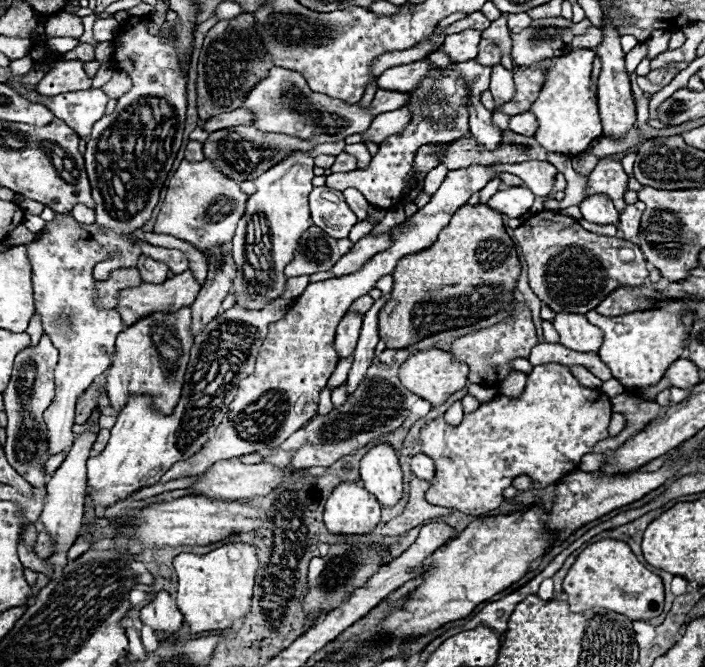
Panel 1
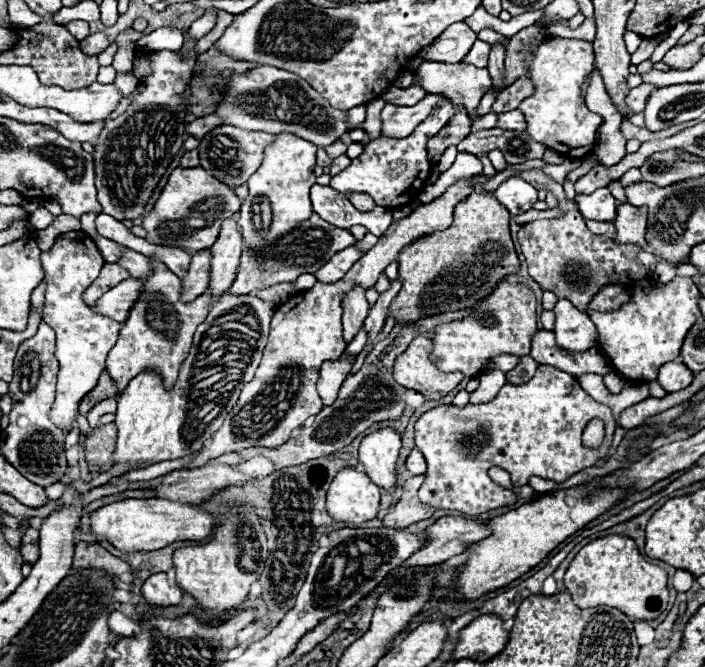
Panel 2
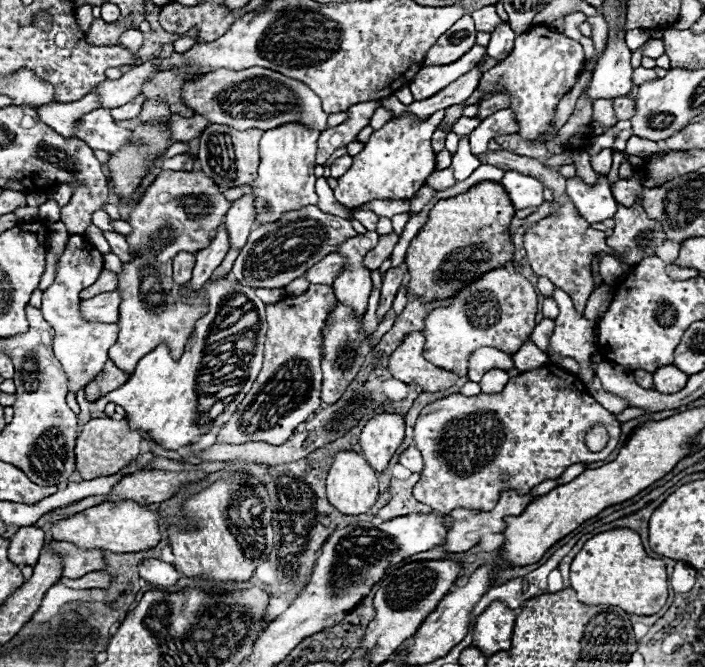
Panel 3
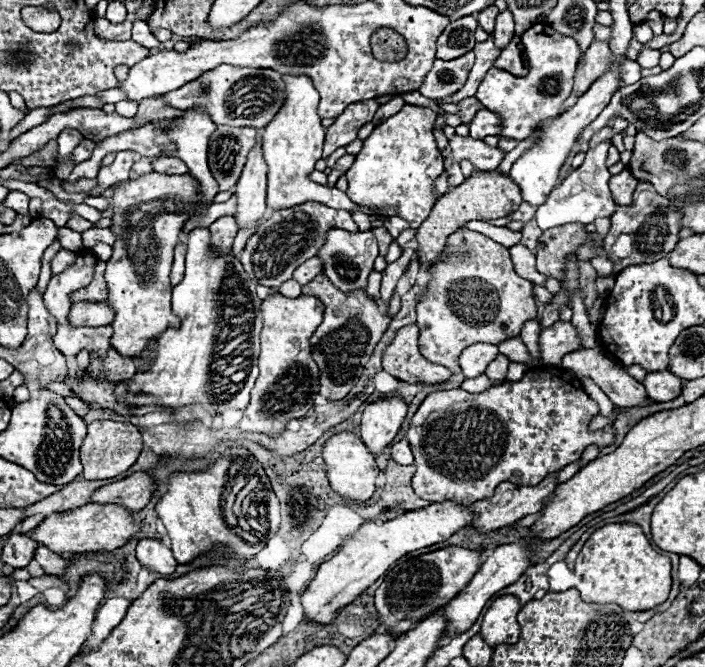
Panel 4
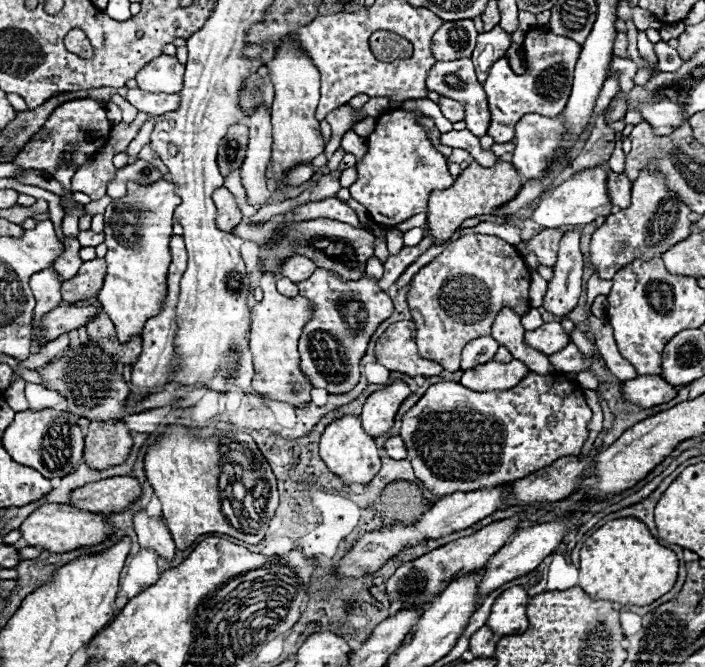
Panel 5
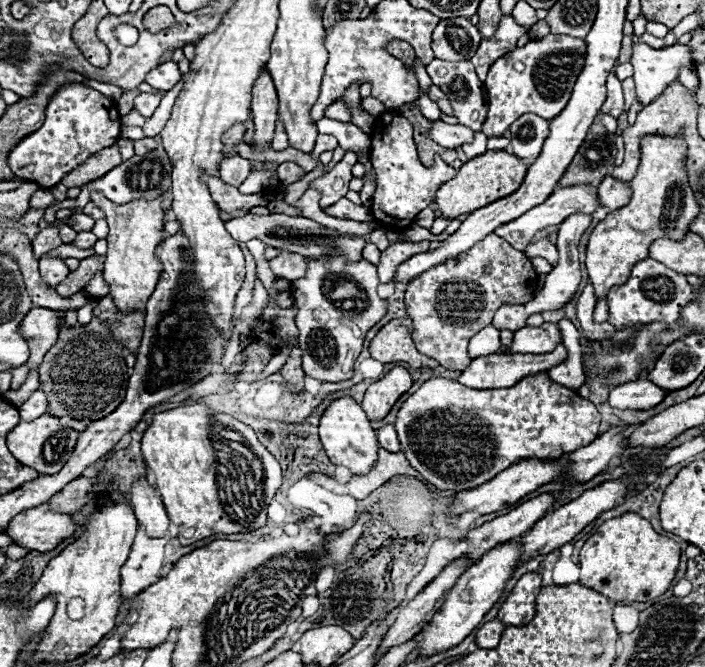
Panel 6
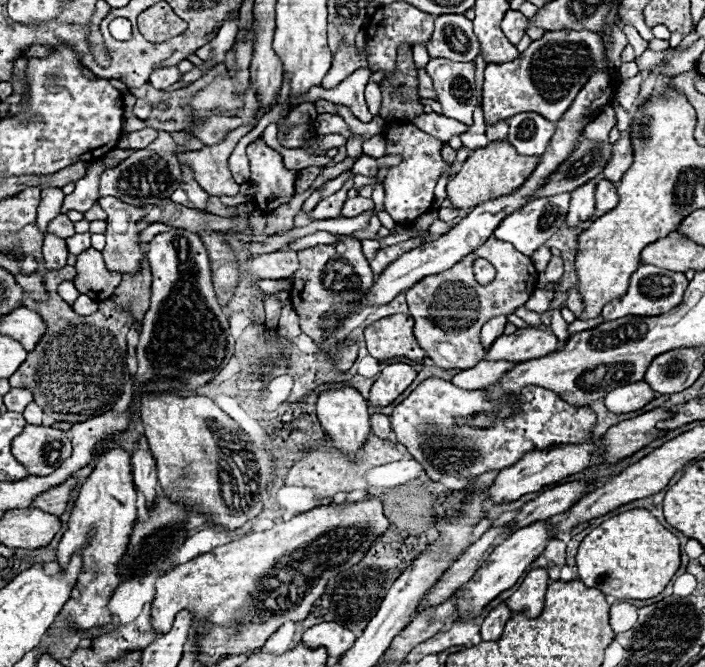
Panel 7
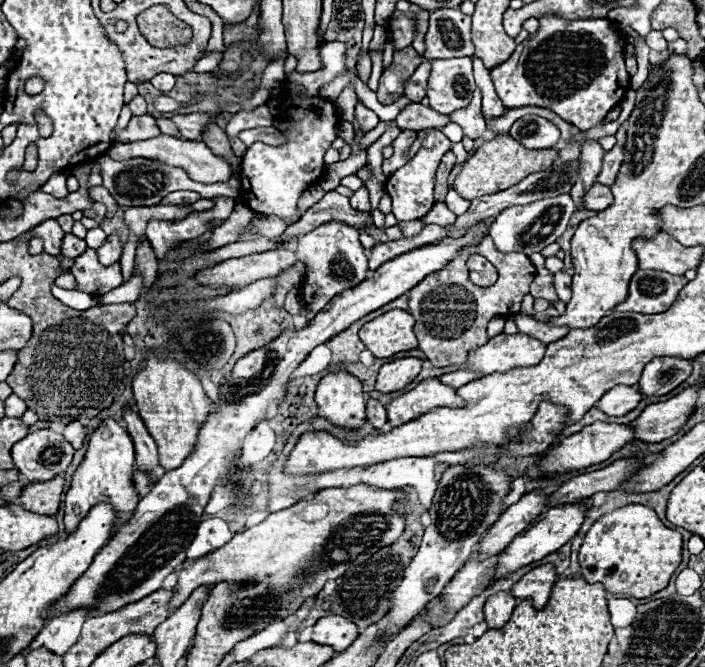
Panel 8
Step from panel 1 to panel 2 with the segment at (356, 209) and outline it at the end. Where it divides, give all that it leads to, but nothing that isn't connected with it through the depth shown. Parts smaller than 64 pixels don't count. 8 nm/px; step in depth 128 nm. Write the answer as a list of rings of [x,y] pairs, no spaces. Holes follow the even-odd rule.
[[[350,192],[348,198],[350,198],[350,202],[352,202],[360,212],[372,210],[372,198],[370,198],[370,196],[366,196],[366,194],[362,194],[362,192]]]

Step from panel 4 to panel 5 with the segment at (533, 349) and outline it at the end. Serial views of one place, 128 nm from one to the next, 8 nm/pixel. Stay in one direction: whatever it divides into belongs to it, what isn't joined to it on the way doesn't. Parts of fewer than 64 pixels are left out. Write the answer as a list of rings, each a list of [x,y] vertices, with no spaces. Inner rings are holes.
[[[530,310],[524,318],[522,318],[522,326],[524,326],[524,330],[526,332],[530,332],[530,330],[534,330],[534,328],[540,328],[544,322],[542,322],[542,316],[538,314],[538,310]]]

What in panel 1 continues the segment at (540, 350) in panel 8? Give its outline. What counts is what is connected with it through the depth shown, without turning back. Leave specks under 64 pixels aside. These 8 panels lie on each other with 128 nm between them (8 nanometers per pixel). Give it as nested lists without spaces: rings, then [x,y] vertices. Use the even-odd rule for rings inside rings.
[[[560,312],[554,318],[554,328],[560,334],[560,344],[570,350],[596,354],[598,348],[602,346],[600,328],[594,328],[594,324],[590,324],[584,314]]]

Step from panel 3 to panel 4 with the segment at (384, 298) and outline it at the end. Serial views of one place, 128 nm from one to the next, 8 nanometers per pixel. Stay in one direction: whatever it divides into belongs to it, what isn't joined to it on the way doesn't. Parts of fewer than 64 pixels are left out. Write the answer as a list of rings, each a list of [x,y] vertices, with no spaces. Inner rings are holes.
[[[404,248],[402,256],[400,256],[396,262],[388,264],[388,268],[382,272],[382,288],[380,288],[380,294],[382,294],[382,296],[380,296],[380,300],[382,300],[384,304],[390,302],[392,294],[394,294],[394,290],[396,290],[398,280],[402,278],[402,274],[406,272],[406,268],[408,268],[408,264],[410,264],[410,260],[412,260],[412,254],[414,254],[412,248]]]

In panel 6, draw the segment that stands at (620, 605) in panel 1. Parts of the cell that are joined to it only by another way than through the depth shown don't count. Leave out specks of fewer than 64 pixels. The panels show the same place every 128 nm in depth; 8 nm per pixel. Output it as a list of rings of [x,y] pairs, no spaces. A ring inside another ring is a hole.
[[[628,512],[606,520],[580,550],[580,584],[606,598],[648,602],[662,596],[672,584],[680,564],[680,548],[674,540],[654,532],[648,520]]]

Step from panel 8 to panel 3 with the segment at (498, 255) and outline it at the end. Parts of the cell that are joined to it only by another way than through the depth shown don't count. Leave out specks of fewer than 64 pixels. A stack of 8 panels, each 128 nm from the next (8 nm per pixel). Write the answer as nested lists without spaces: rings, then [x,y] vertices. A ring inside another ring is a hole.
[[[506,268],[490,270],[450,298],[450,306],[436,308],[428,314],[424,328],[424,358],[438,368],[466,376],[470,354],[482,346],[514,354],[536,326],[536,306],[536,288],[522,274]]]

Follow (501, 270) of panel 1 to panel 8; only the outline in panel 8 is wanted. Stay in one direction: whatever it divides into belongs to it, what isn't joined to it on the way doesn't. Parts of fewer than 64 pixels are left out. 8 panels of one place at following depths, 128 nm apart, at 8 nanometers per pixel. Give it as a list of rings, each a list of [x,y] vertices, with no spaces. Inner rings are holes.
[[[496,136],[494,140],[482,144],[474,156],[462,166],[460,174],[454,180],[454,190],[464,198],[464,200],[474,200],[478,196],[484,196],[486,192],[500,192],[502,188],[510,188],[524,180],[528,174],[542,172],[544,168],[550,168],[552,162],[556,160],[558,152],[556,150],[526,150],[522,144],[516,140],[500,140],[500,138],[510,138],[510,136]]]

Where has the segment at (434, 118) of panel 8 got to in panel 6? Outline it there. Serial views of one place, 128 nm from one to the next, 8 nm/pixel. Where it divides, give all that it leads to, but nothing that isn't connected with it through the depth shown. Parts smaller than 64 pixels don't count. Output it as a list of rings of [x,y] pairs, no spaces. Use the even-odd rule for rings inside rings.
[[[434,122],[428,136],[440,144],[442,148],[458,148],[464,144],[470,144],[474,140],[474,130],[462,126],[462,124],[446,124],[446,122]]]

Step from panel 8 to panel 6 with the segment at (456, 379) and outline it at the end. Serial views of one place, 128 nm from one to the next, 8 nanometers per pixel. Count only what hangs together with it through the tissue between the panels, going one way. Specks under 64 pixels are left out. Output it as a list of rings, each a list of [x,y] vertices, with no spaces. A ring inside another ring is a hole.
[[[562,344],[546,354],[490,354],[470,362],[458,378],[466,388],[510,388],[518,380],[534,372],[546,372],[566,360],[568,352]]]

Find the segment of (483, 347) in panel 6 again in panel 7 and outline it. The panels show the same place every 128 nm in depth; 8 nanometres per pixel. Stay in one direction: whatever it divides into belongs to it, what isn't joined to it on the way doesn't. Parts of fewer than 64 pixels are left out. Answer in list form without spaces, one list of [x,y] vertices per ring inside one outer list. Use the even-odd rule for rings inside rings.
[[[496,316],[492,320],[488,320],[484,326],[482,326],[482,332],[480,332],[480,342],[484,346],[484,350],[488,350],[490,344],[494,344],[494,340],[502,334],[504,326],[506,326],[506,316]]]

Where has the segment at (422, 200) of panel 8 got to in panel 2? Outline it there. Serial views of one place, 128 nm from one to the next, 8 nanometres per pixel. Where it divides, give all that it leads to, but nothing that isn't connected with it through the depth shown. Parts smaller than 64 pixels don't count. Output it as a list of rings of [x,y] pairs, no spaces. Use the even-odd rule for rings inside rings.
[[[444,100],[442,104],[436,104],[430,116],[408,136],[408,138],[376,138],[364,146],[362,156],[352,160],[352,164],[336,174],[330,180],[330,186],[342,194],[348,192],[366,192],[374,198],[378,206],[394,208],[412,202],[420,190],[424,188],[428,176],[430,176],[430,164],[426,162],[426,142],[436,136],[456,114],[454,104],[450,100]]]

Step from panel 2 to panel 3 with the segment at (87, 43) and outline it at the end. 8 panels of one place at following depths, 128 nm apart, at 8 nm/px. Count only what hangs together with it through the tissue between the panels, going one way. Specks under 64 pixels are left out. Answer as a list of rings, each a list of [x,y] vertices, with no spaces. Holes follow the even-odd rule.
[[[128,18],[126,22],[118,22],[118,24],[106,24],[104,20],[94,20],[94,24],[90,26],[90,32],[86,34],[88,44],[94,46],[112,46],[118,42],[120,34],[126,32],[126,24],[130,24],[132,18]]]

